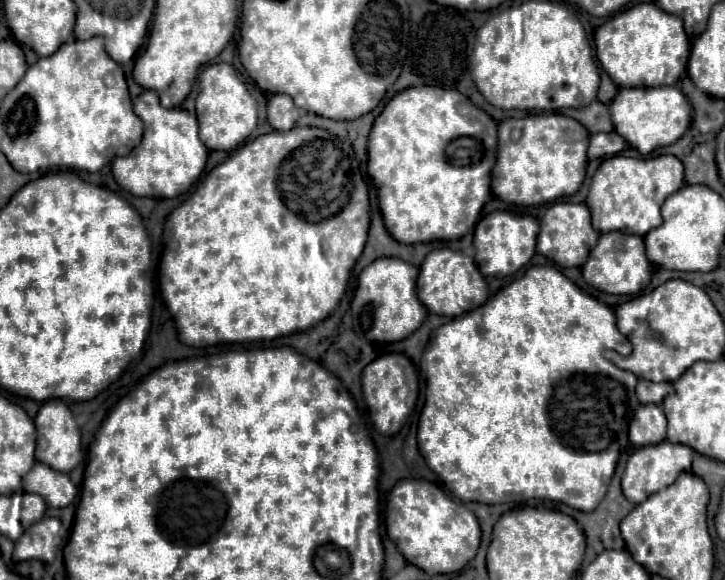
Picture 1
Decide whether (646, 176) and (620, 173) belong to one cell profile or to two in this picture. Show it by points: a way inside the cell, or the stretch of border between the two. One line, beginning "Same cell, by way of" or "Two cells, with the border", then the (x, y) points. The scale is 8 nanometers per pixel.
Same cell, by way of (640, 167), (624, 164)

